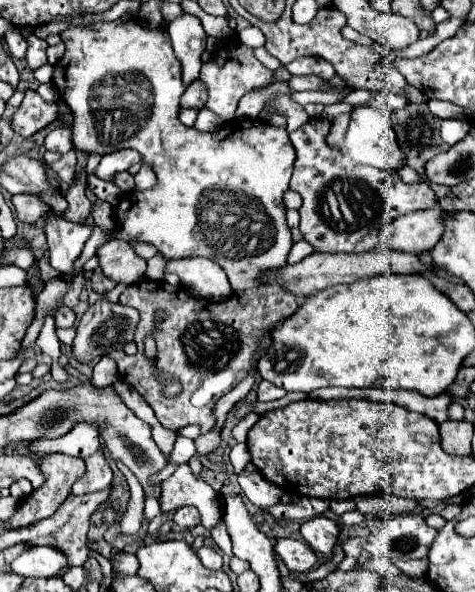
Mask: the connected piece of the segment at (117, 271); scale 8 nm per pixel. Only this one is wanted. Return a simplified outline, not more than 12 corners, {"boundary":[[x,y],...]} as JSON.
{"boundary":[[126,242],[96,250],[100,268],[116,284],[134,284],[146,260]]}

